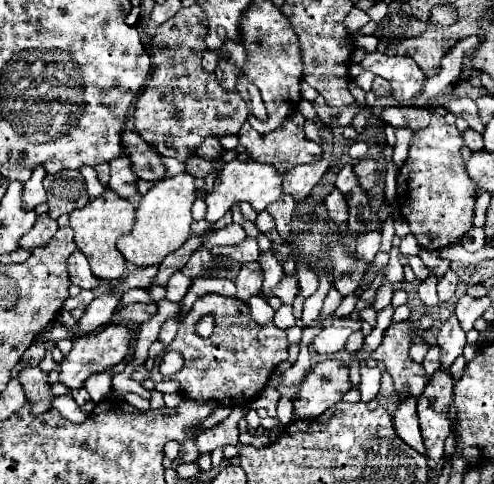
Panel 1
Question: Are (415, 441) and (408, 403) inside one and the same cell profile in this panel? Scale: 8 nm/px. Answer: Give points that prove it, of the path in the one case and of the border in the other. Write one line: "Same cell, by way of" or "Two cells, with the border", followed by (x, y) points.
Same cell, by way of (410, 422)

